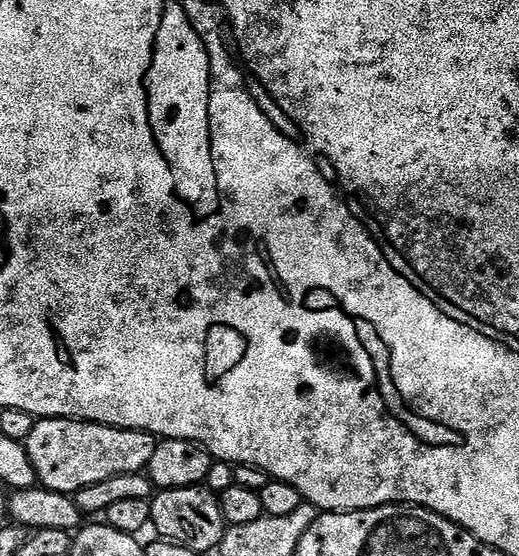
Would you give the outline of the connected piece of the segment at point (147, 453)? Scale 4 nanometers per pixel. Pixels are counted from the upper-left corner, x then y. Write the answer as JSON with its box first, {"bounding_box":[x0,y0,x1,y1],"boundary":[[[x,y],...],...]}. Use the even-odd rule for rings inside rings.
{"bounding_box":[24,417,158,495],"boundary":[[[46,417],[37,421],[35,431],[31,431],[24,443],[31,463],[35,463],[38,482],[56,493],[76,495],[83,487],[103,483],[103,479],[148,470],[158,438],[138,429],[70,421],[68,417]]]}

